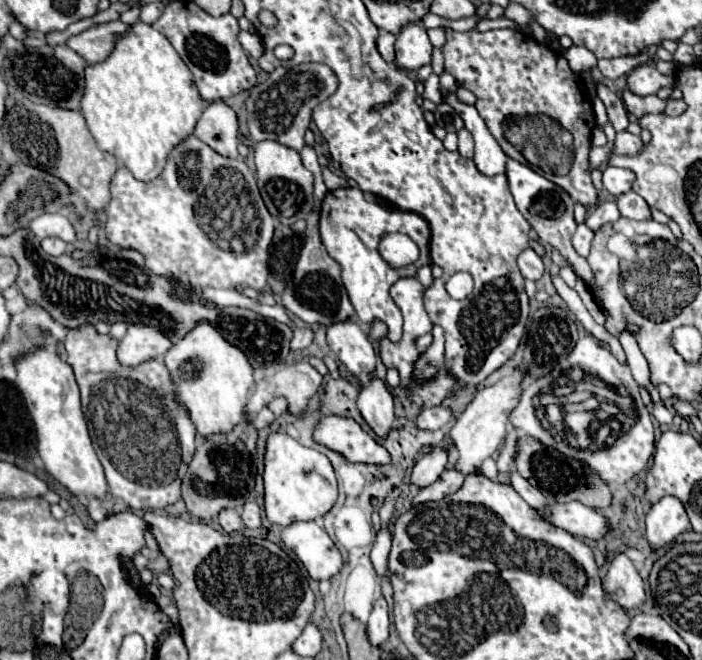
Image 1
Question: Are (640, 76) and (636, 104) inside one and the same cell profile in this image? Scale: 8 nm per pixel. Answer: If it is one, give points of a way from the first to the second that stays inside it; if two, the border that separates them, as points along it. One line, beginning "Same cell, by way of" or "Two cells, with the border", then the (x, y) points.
Two cells, with the border (626, 88), (630, 89), (633, 93), (637, 93), (637, 95), (642, 96), (657, 94)

